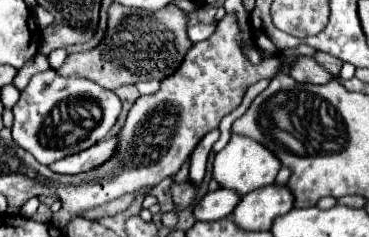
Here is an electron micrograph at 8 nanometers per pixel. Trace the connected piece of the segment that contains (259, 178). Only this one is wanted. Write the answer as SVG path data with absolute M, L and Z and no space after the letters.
M232 134L226 148L222 152L218 152L216 158L214 158L212 176L222 188L232 188L240 196L244 196L244 194L248 194L248 192L252 192L256 188L272 184L280 168L282 168L280 160L268 148L260 146L260 142L256 142L256 140L248 138L248 136L242 136L242 134Z

